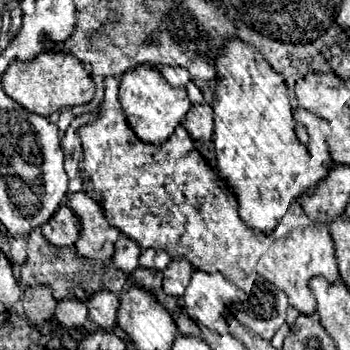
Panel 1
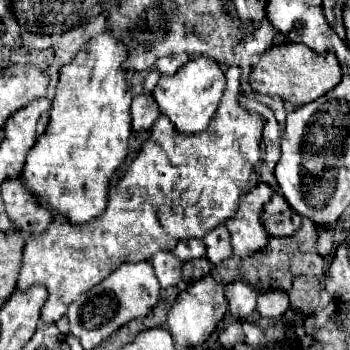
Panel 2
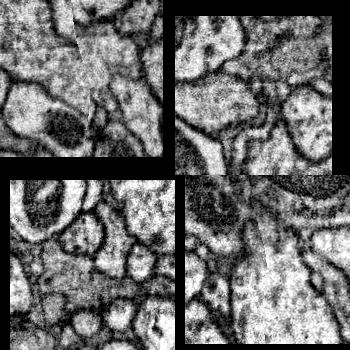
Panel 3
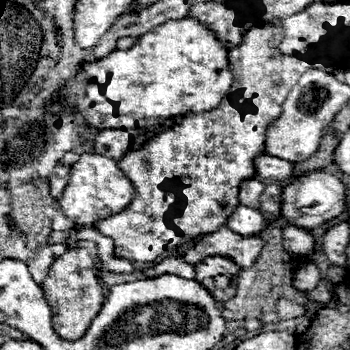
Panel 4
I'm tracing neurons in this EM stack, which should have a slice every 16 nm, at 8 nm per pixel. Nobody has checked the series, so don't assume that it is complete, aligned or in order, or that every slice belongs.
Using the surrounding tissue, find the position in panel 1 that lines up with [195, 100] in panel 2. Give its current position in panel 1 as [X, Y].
[148, 110]

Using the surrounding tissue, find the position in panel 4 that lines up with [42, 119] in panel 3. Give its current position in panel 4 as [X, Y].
[302, 122]

